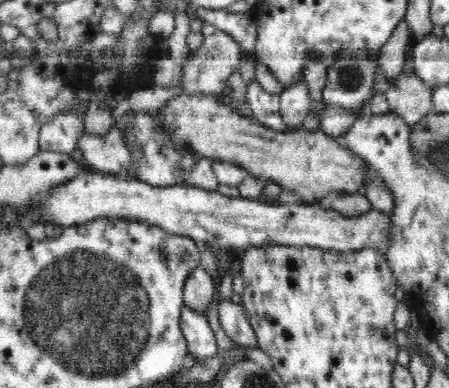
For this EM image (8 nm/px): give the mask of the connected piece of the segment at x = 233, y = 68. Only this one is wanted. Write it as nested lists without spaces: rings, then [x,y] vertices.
[[[216,28],[212,35],[205,36],[200,48],[190,51],[187,61],[183,63],[183,74],[179,85],[184,89],[182,94],[187,96],[204,94],[205,96],[215,96],[220,100],[224,99],[222,92],[228,77],[238,70],[242,54],[240,44],[230,34]]]

